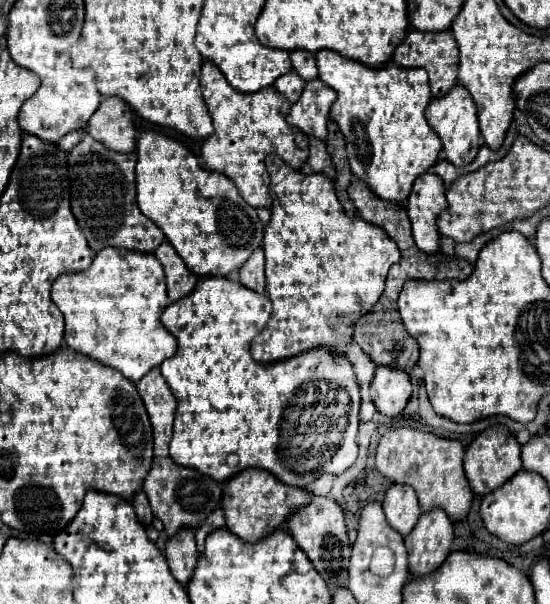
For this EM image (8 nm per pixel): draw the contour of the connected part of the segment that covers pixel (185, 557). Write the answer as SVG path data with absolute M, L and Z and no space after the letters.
M180 530L166 542L166 562L180 584L186 584L196 566L198 548L194 540L194 530Z

